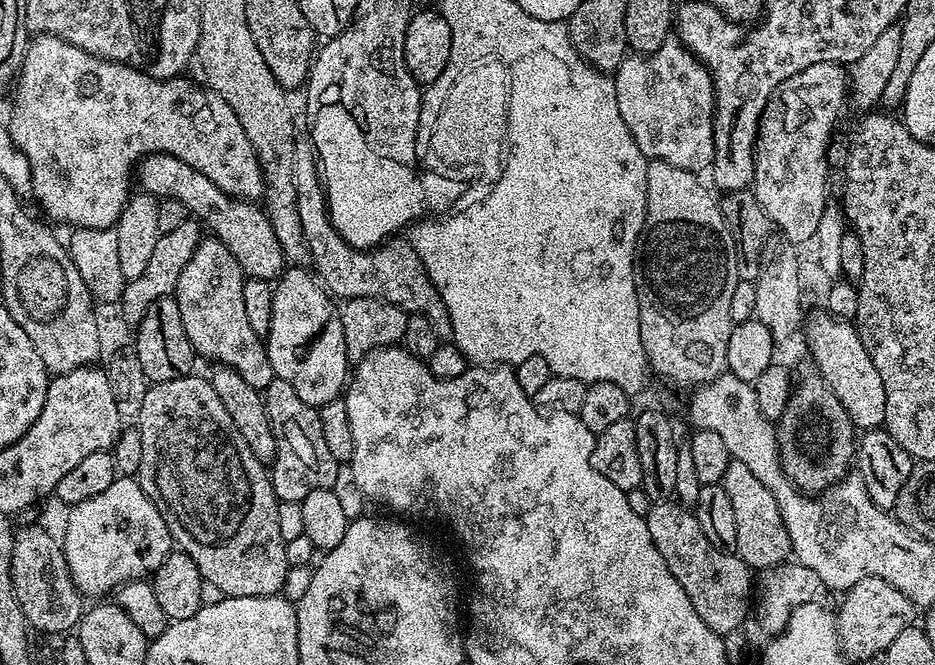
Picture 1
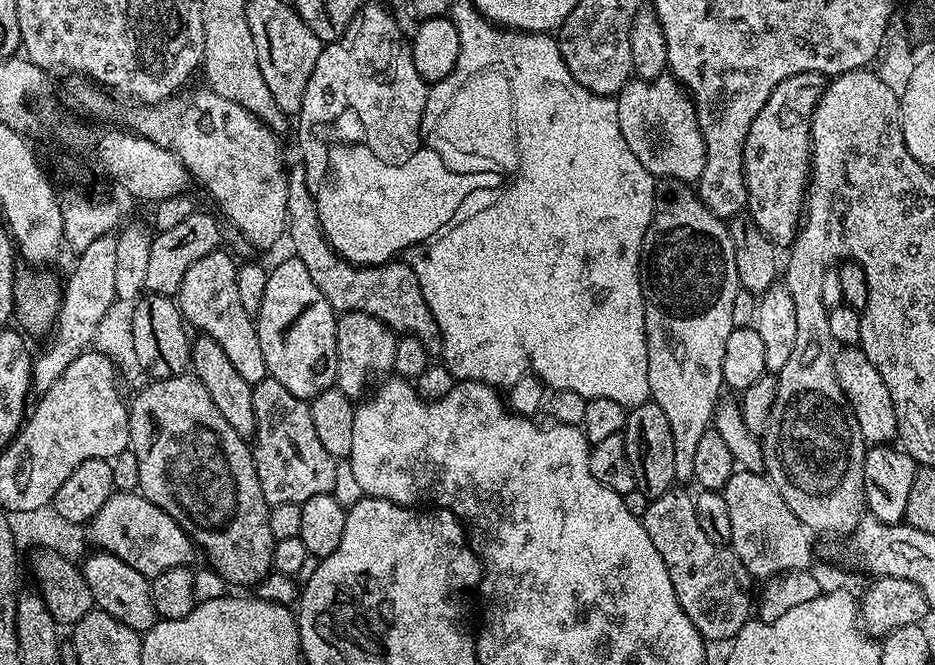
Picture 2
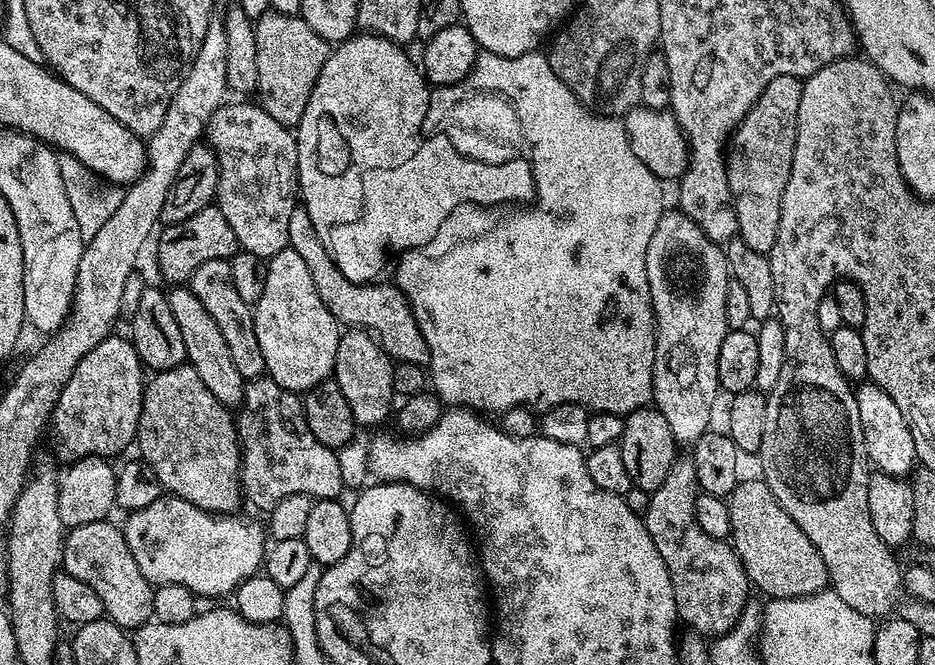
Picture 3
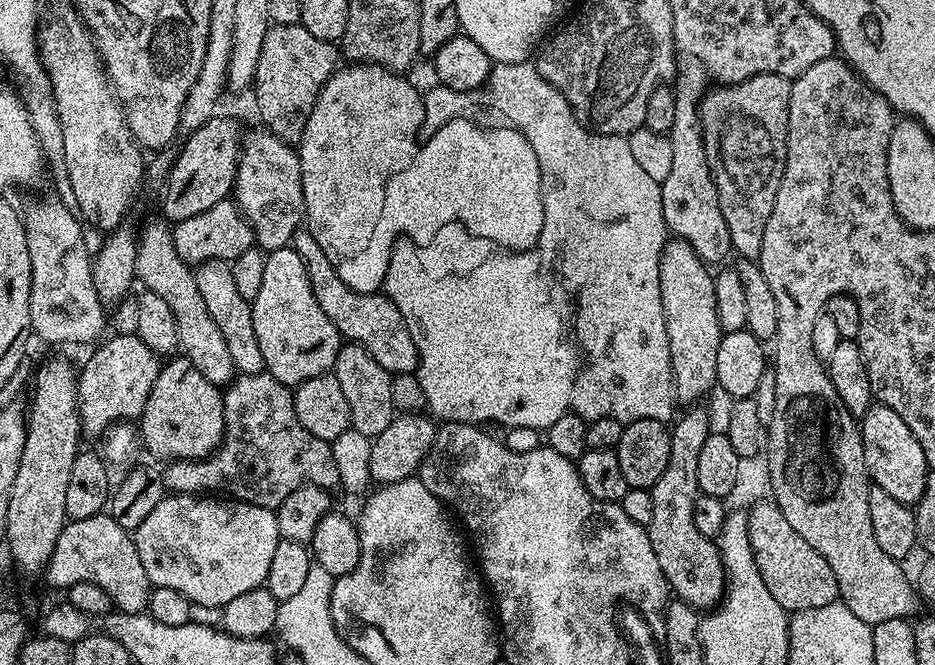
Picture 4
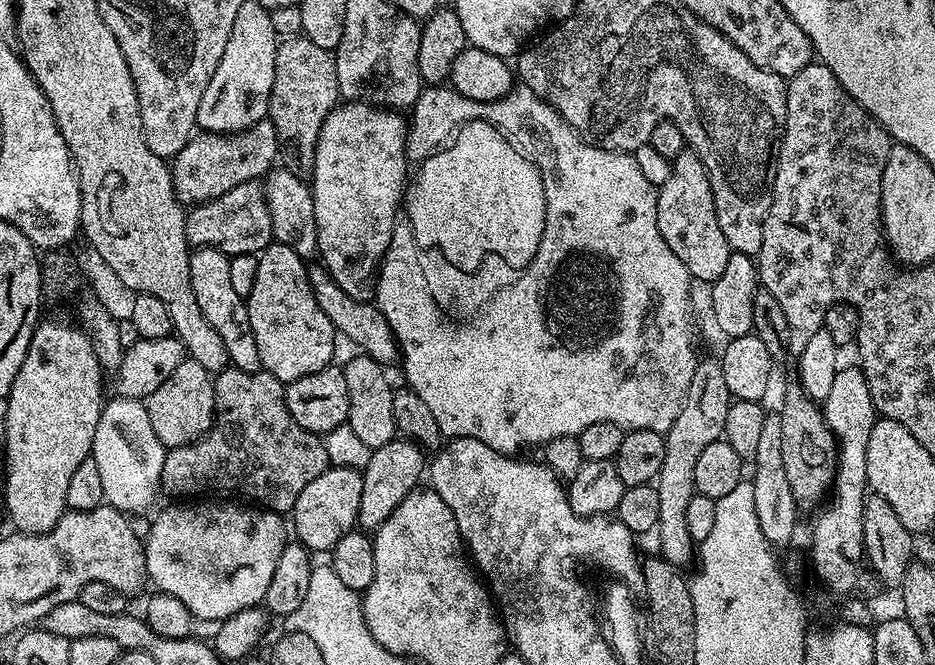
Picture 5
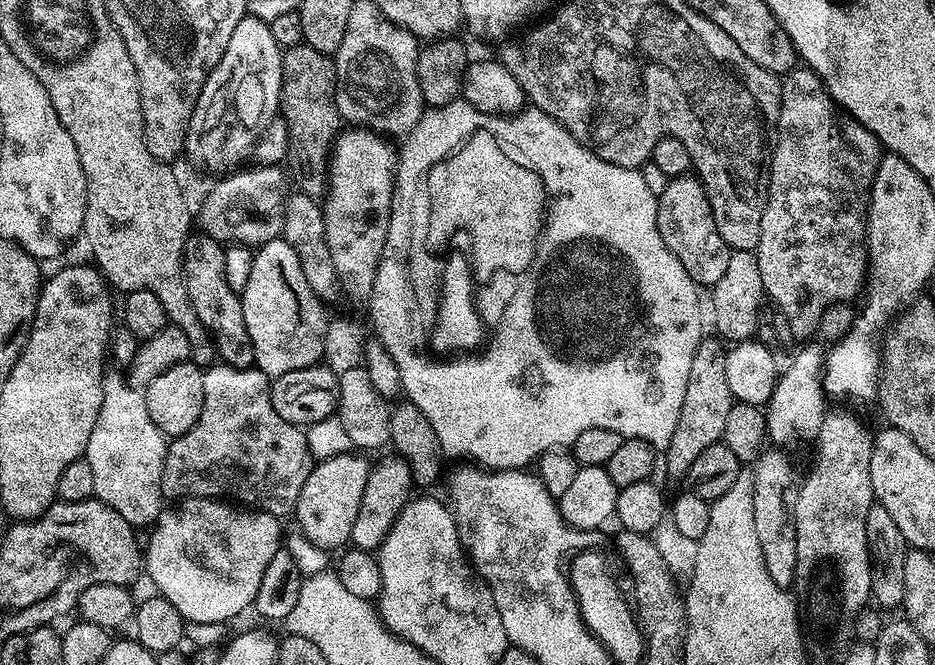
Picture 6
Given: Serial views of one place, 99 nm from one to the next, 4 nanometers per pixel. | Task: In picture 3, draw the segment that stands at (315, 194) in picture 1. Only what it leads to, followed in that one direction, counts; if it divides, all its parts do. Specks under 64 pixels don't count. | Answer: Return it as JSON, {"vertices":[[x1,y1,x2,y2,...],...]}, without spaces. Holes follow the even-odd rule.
{"vertices":[[302,206,296,207,294,214,290,214,288,247,293,248,306,262,306,266,310,269,310,279,318,289,318,298,322,298,326,310,334,314,337,324,352,330,371,332,379,342,380,349,392,357,393,361,428,365,430,350,426,346,426,338,422,338,422,330,418,330,418,322,400,289,392,282,388,284,350,282,350,278,346,278,346,274,342,274,342,270,338,270,338,266,332,261,326,246,322,246,322,238,318,238,318,230,314,230,310,214]]}

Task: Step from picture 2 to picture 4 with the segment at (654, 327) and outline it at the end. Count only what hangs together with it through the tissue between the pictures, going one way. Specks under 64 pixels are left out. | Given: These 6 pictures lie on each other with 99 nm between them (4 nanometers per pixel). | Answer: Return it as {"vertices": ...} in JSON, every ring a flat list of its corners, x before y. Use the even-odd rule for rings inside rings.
{"vertices":[[669,239,660,255,660,289,662,306,666,314,666,332,672,355,672,390,677,401,684,406,692,406,707,394,716,384,718,366,718,342,721,338,718,322,718,302,715,298,716,277,713,269,694,254,694,250,684,240]]}

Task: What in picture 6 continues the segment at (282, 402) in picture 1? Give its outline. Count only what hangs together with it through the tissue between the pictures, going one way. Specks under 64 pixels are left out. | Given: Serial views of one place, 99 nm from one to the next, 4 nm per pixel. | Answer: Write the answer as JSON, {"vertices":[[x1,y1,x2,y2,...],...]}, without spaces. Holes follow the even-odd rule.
{"vertices":[[217,362,202,378,202,414,198,422,165,447,160,490,169,501,190,496,227,498,272,516,287,517,306,486,314,457,305,429,286,422,272,401,270,377,259,368,232,368]]}

